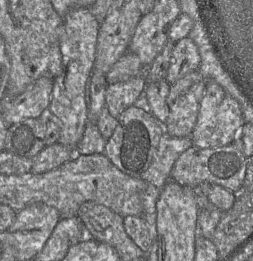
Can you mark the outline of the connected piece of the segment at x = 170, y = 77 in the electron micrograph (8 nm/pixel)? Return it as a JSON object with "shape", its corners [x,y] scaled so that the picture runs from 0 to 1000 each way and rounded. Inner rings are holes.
{"shape":[[[747,138],[704,153],[676,203],[656,310],[680,326],[743,280],[783,268],[791,230],[783,184]]]}

